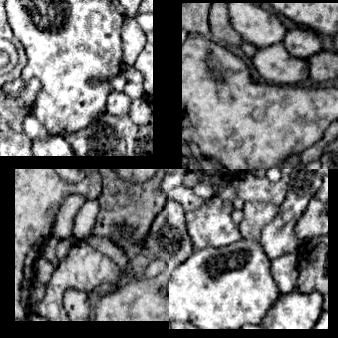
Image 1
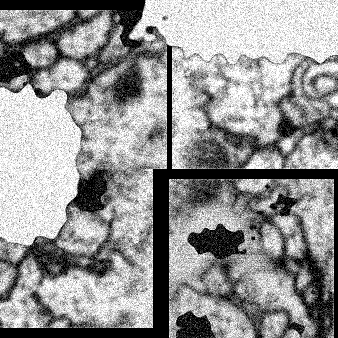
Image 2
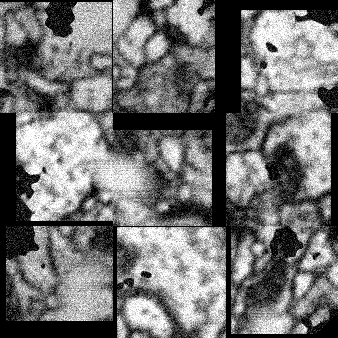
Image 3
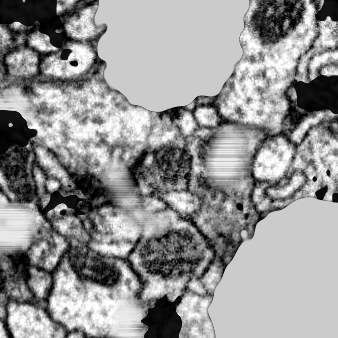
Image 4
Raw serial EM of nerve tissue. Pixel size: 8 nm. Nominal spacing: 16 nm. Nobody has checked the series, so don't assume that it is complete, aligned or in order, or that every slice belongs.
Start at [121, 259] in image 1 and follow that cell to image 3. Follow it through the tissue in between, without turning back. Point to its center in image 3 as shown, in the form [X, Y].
[184, 54]

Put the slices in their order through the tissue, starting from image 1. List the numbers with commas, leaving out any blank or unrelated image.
1, 2, 4, 3

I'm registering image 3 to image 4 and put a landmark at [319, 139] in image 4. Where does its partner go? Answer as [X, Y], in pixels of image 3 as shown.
[53, 68]

